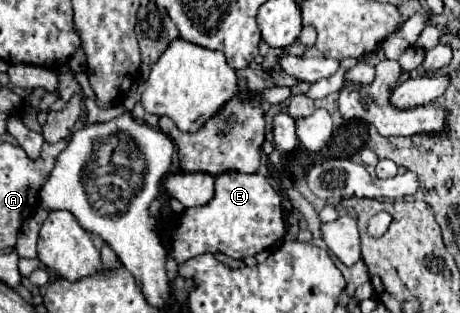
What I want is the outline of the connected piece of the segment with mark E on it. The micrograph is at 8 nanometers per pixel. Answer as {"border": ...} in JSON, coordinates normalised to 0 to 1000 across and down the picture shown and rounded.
{"border":[[[487,550],[470,562],[465,633],[435,665],[404,665],[400,684],[391,684],[383,722],[357,741],[352,780],[370,799],[370,818],[391,856],[404,831],[448,805],[483,805],[513,831],[530,831],[600,786],[617,748],[622,709],[609,626],[583,588],[583,575],[570,556]]]}

